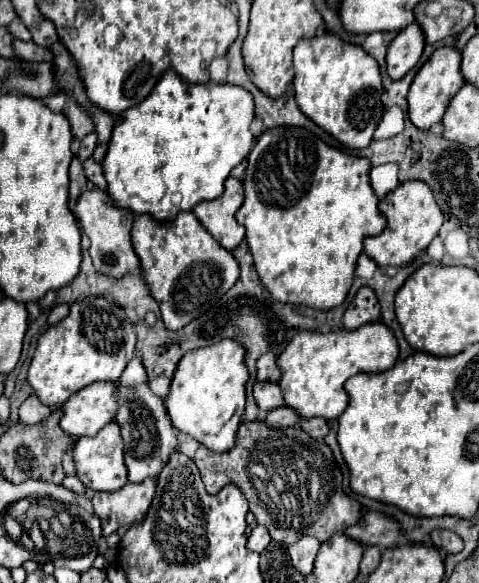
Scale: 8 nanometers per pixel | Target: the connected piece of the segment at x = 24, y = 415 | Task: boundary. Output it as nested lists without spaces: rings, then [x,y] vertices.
[[[33,394],[29,400],[23,402],[23,406],[19,408],[19,422],[21,424],[27,424],[27,426],[33,426],[37,422],[43,422],[45,418],[49,418],[51,414],[51,408],[41,404],[39,398]]]

